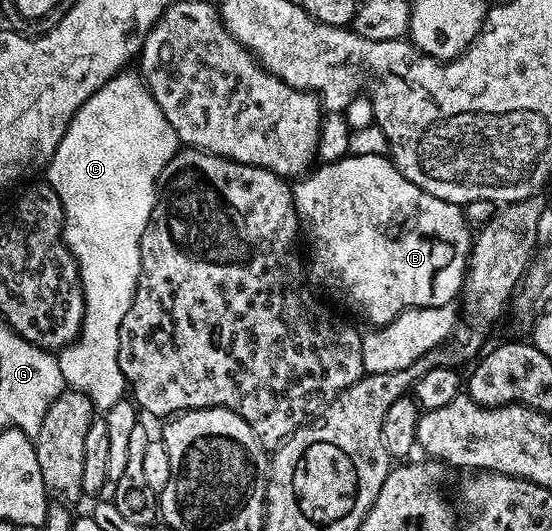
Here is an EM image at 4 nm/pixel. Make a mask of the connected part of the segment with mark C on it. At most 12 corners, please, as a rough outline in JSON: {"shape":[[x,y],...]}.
{"shape":[[135,71],[45,166],[85,299],[58,350],[99,411],[129,389],[121,323],[179,137]]}

